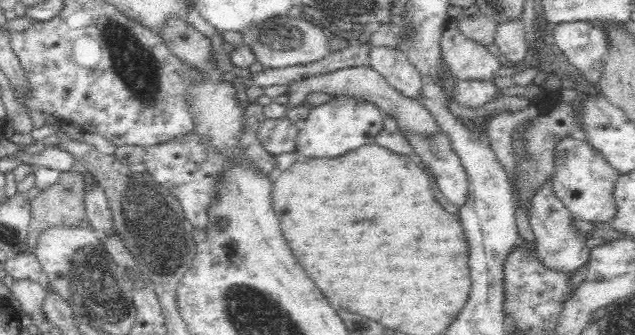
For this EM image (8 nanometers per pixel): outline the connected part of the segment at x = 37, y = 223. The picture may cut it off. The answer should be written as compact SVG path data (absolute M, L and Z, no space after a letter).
M61 172L59 180L48 187L40 190L37 196L30 199L30 225L28 229L28 243L24 251L31 251L35 247L36 240L47 227L58 224L84 224L86 218L86 178L80 172Z

